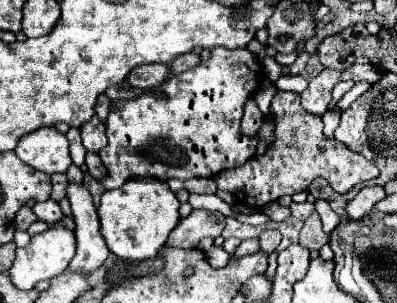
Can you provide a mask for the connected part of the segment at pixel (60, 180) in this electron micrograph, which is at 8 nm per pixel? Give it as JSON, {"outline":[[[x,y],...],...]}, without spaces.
{"outline":[[[55,174],[55,176],[51,176],[51,182],[53,182],[51,198],[53,198],[55,202],[63,200],[63,198],[65,198],[65,192],[67,192],[67,176],[65,176],[65,174]]]}

